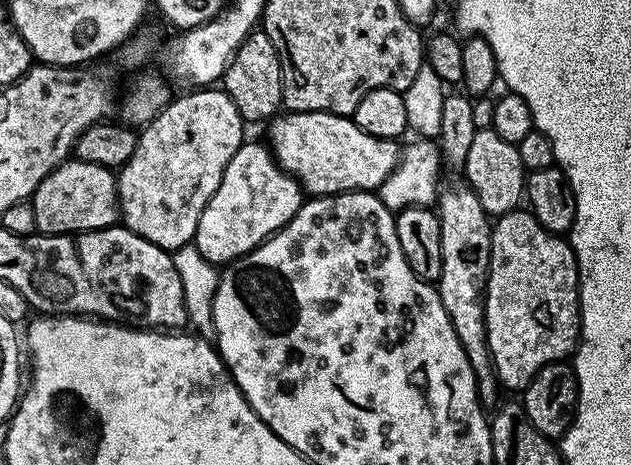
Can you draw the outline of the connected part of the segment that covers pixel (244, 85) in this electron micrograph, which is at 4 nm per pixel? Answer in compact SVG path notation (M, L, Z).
M253 32L242 40L242 44L234 52L234 56L228 62L224 70L222 88L234 100L234 108L244 117L245 123L267 123L281 113L284 100L284 81L282 80L282 68L280 57L270 44L270 36L263 32Z

